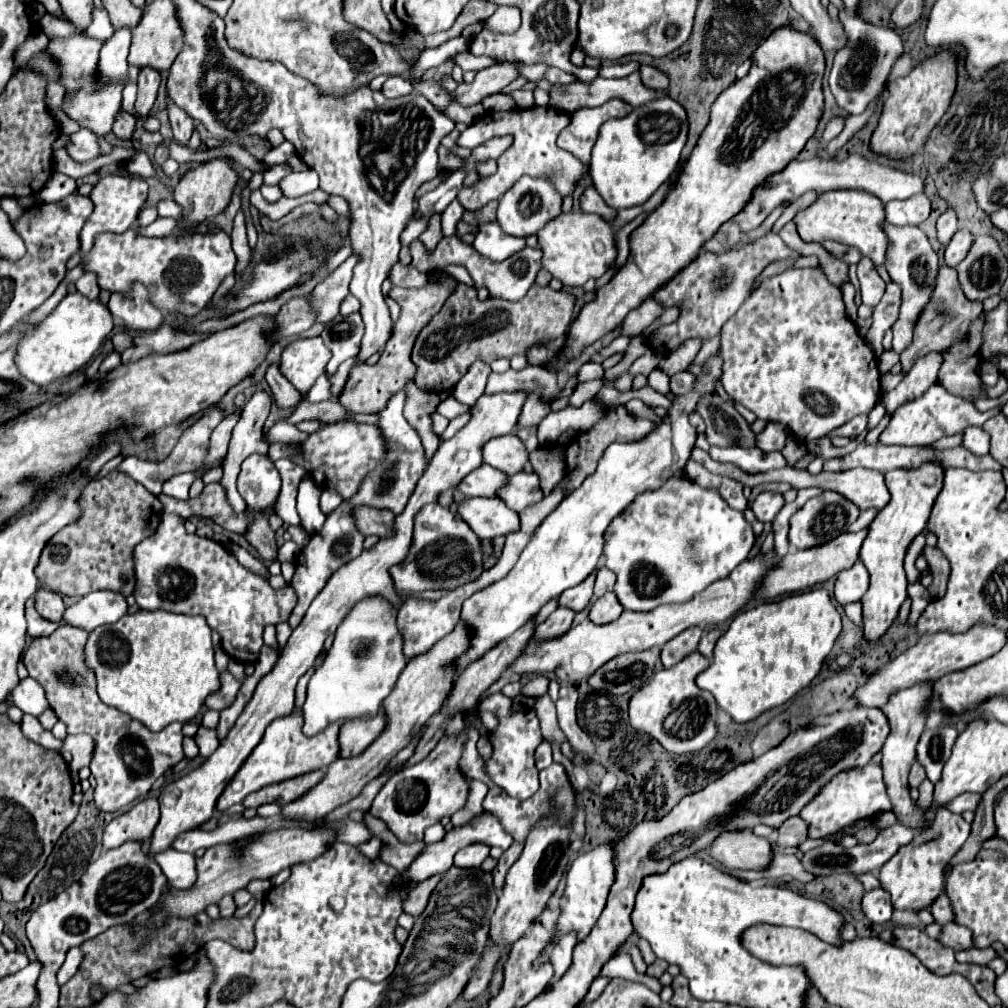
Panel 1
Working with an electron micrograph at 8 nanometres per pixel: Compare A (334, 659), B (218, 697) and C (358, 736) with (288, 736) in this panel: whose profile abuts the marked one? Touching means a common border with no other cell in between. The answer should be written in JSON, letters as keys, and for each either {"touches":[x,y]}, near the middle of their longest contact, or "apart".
{"A":{"touches":[316,733]},"B":"apart","C":{"touches":[338,739]}}

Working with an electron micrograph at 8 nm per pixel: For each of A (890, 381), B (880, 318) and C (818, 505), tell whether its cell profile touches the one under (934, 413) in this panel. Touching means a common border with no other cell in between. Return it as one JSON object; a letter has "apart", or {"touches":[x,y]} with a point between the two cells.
{"A":"apart","B":"apart","C":"apart"}

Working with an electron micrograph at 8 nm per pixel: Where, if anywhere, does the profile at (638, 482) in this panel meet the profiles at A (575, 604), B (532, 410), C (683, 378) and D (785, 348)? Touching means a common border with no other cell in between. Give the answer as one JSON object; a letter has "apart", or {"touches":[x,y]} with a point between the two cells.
{"A":{"touches":[578,583]},"B":"apart","C":{"touches":[689,392]},"D":{"touches":[720,365]}}

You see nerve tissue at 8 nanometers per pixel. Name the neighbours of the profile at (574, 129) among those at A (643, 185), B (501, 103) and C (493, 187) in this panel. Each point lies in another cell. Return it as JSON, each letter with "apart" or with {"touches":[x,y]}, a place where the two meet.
{"A":{"touches":[599,132]},"B":"apart","C":{"touches":[566,149]}}

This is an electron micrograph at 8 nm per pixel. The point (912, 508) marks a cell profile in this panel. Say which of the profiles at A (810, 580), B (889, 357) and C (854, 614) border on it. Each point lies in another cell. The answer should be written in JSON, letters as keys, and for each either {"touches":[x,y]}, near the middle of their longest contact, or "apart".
{"A":{"touches":[862,543]},"B":"apart","C":{"touches":[862,612]}}

